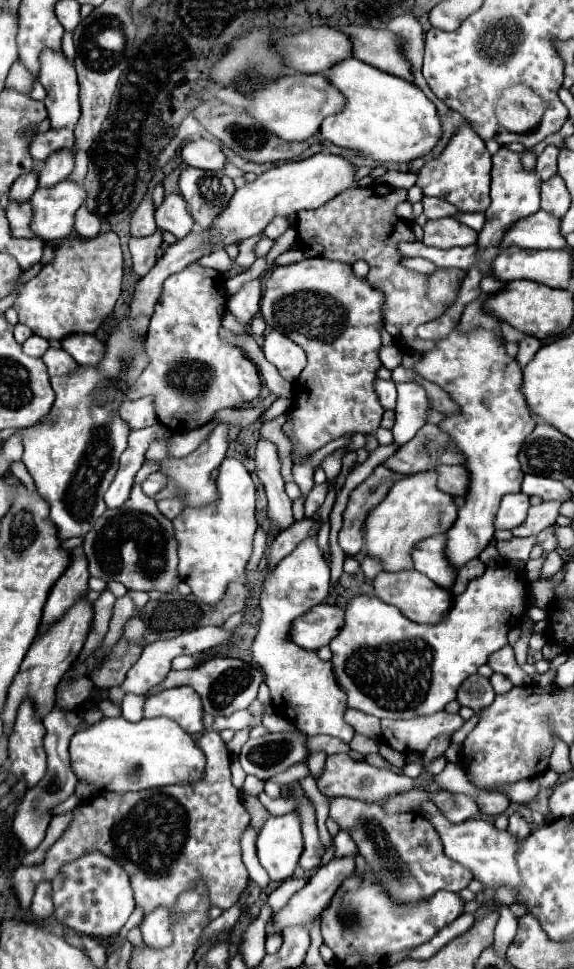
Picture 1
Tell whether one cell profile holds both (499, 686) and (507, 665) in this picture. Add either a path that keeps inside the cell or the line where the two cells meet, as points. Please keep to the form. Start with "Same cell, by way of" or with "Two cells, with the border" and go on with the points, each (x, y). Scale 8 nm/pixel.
Two cells, with the border (495, 673), (502, 674), (503, 676), (505, 676), (505, 678), (508, 678), (513, 683), (514, 687)

